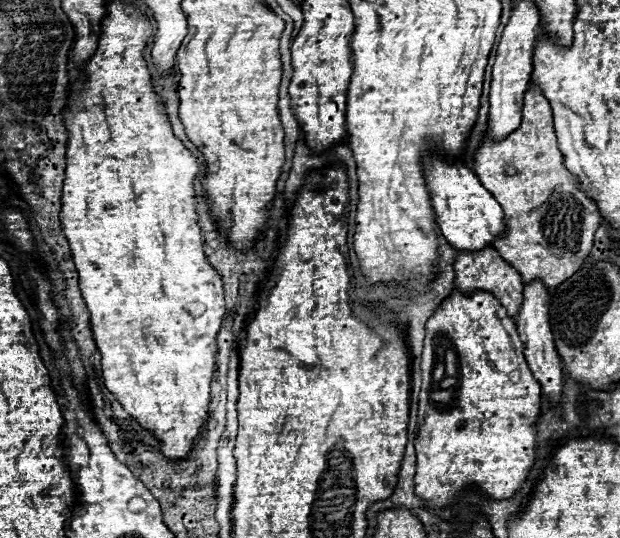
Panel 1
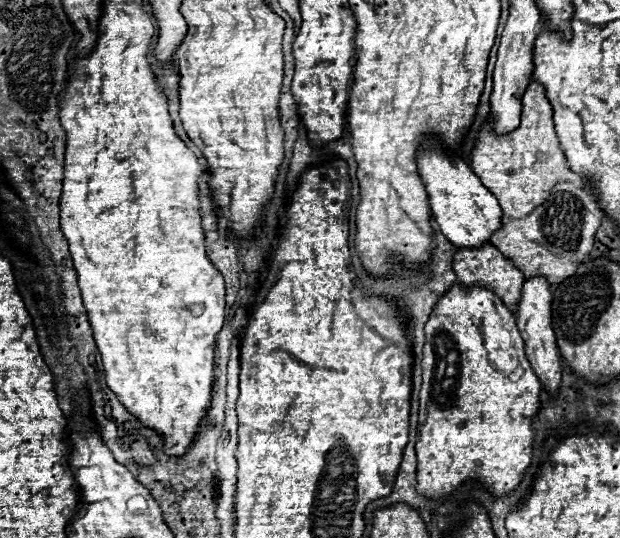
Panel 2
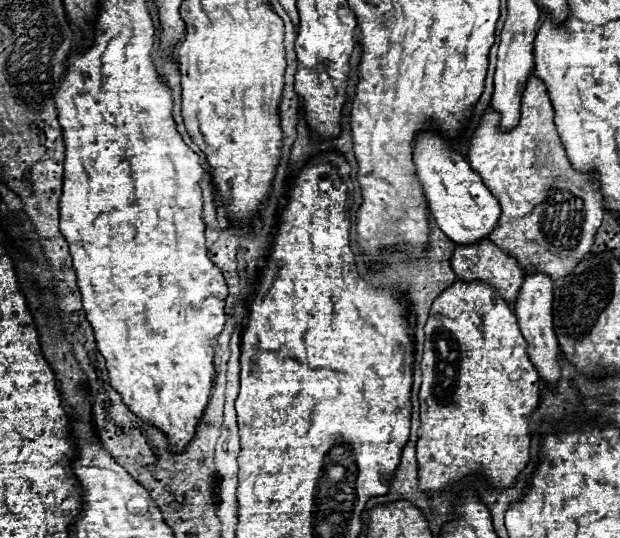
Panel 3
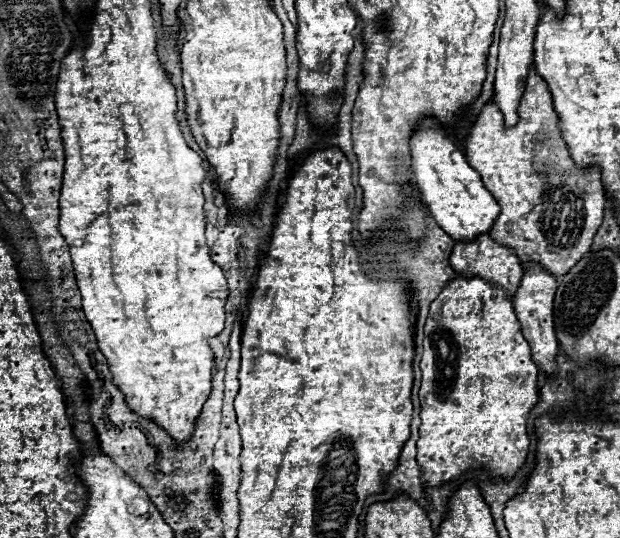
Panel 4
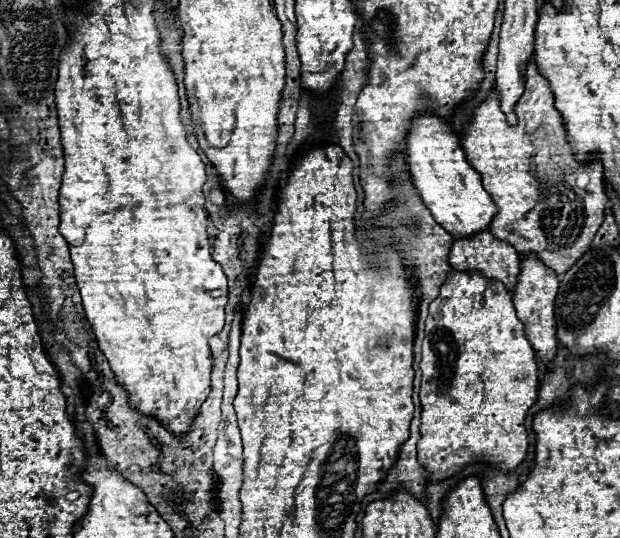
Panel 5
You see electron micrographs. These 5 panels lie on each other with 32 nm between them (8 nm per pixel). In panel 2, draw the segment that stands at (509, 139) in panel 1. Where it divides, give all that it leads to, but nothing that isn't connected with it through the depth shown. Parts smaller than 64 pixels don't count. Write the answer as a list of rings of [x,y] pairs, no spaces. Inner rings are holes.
[[[530,82],[528,90],[522,96],[522,122],[514,132],[496,136],[492,132],[490,118],[486,120],[472,150],[472,170],[478,174],[482,184],[498,198],[504,212],[502,228],[490,238],[490,242],[498,246],[498,250],[502,250],[502,254],[506,254],[506,258],[510,258],[520,268],[524,278],[530,280],[532,276],[544,276],[552,284],[558,284],[574,274],[584,256],[592,250],[594,234],[604,214],[598,206],[598,200],[588,190],[582,190],[584,180],[568,170],[564,152],[560,150],[554,132],[552,106],[538,82]]]

